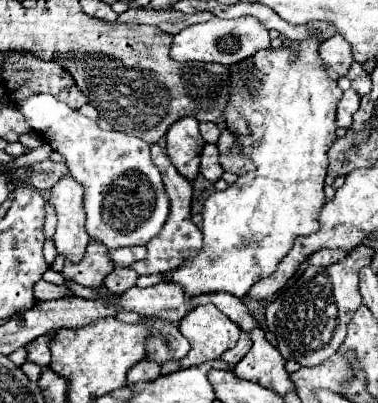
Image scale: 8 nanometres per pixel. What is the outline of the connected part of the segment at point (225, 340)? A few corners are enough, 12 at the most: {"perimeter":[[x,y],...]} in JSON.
{"perimeter":[[193,308],[179,324],[191,350],[163,376],[205,364],[235,346],[241,328],[219,308]]}

